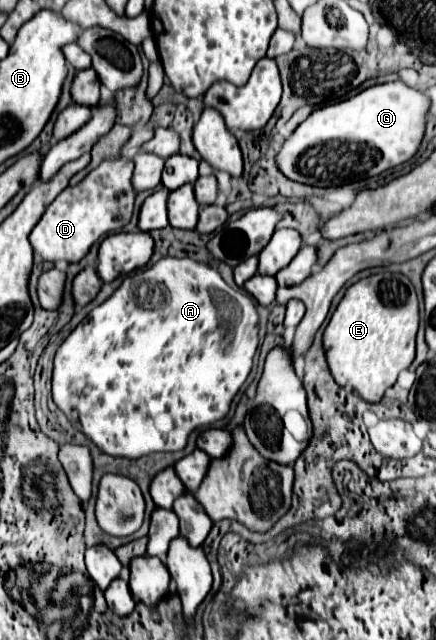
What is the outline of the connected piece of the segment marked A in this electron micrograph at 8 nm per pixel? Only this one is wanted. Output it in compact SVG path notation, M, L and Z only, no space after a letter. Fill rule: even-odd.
M163 257L153 267L133 273L131 277L123 279L119 289L101 305L97 305L89 313L89 323L77 325L71 335L63 341L55 355L55 369L52 372L52 397L55 405L69 417L69 421L89 437L101 453L111 457L127 457L127 459L141 459L149 453L165 453L165 451L183 451L187 447L189 435L199 427L209 427L215 421L227 417L233 397L239 393L243 383L247 381L253 369L253 357L259 349L259 313L253 299L241 291L231 289L223 277L209 265L193 261L193 259L177 259L177 257ZM215 299L221 299L221 313L215 305ZM77 411L77 419L71 415Z

